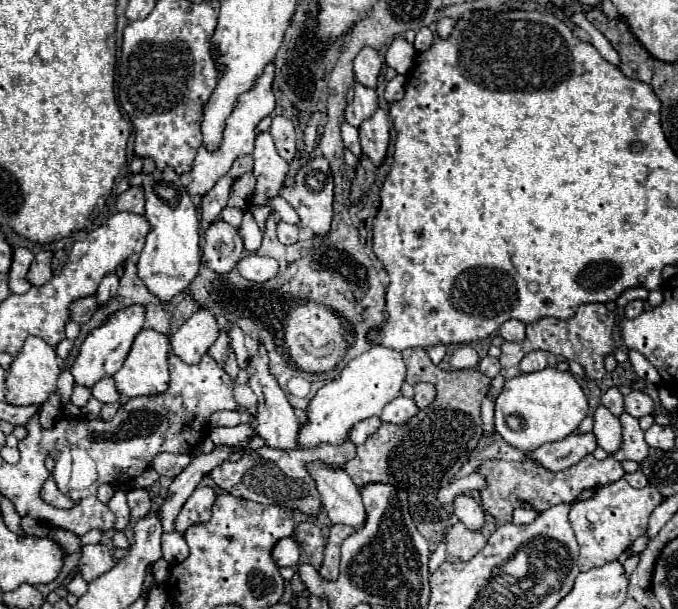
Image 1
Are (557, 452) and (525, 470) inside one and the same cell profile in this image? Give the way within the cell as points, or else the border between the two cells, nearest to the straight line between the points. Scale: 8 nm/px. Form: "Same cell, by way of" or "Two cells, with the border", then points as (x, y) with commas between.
Two cells, with the border (530, 458), (539, 461), (550, 471), (560, 472), (569, 469), (572, 465), (576, 465), (576, 463), (580, 463), (586, 455), (592, 454)

